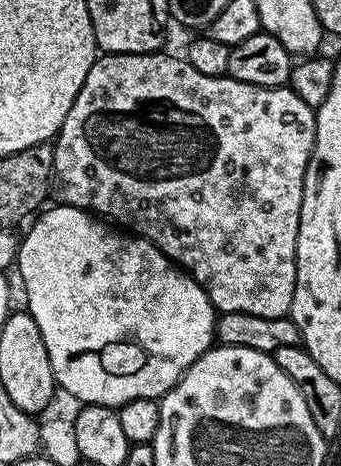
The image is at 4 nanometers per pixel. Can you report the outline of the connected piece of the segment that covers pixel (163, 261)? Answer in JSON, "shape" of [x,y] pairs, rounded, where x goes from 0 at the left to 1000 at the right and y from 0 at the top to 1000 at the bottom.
{"shape":[[[208,444],[161,446],[147,451],[144,457],[120,455],[91,476],[91,481],[97,479],[94,494],[73,504],[70,517],[65,509],[65,515],[56,519],[53,579],[59,577],[59,594],[70,601],[70,620],[82,627],[79,670],[94,674],[100,693],[111,693],[111,710],[123,710],[123,727],[135,736],[135,753],[147,762],[147,779],[164,807],[167,828],[185,841],[191,835],[205,850],[226,852],[235,865],[246,869],[349,873],[381,865],[393,856],[440,856],[452,861],[478,852],[484,843],[499,841],[510,833],[528,807],[607,749],[625,747],[633,682],[639,678],[633,657],[622,652],[622,644],[604,633],[598,618],[563,597],[560,586],[543,586],[460,526],[440,524],[422,509],[390,504],[375,496],[355,496],[349,489],[308,479],[290,464],[243,448]]]}

